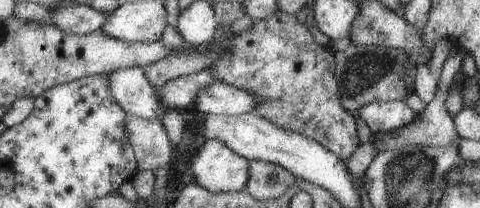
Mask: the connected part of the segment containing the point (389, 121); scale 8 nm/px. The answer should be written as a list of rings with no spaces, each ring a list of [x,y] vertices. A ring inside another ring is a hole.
[[[405,99],[365,104],[358,110],[358,113],[359,118],[372,135],[395,131],[412,122],[416,117],[406,105]]]

